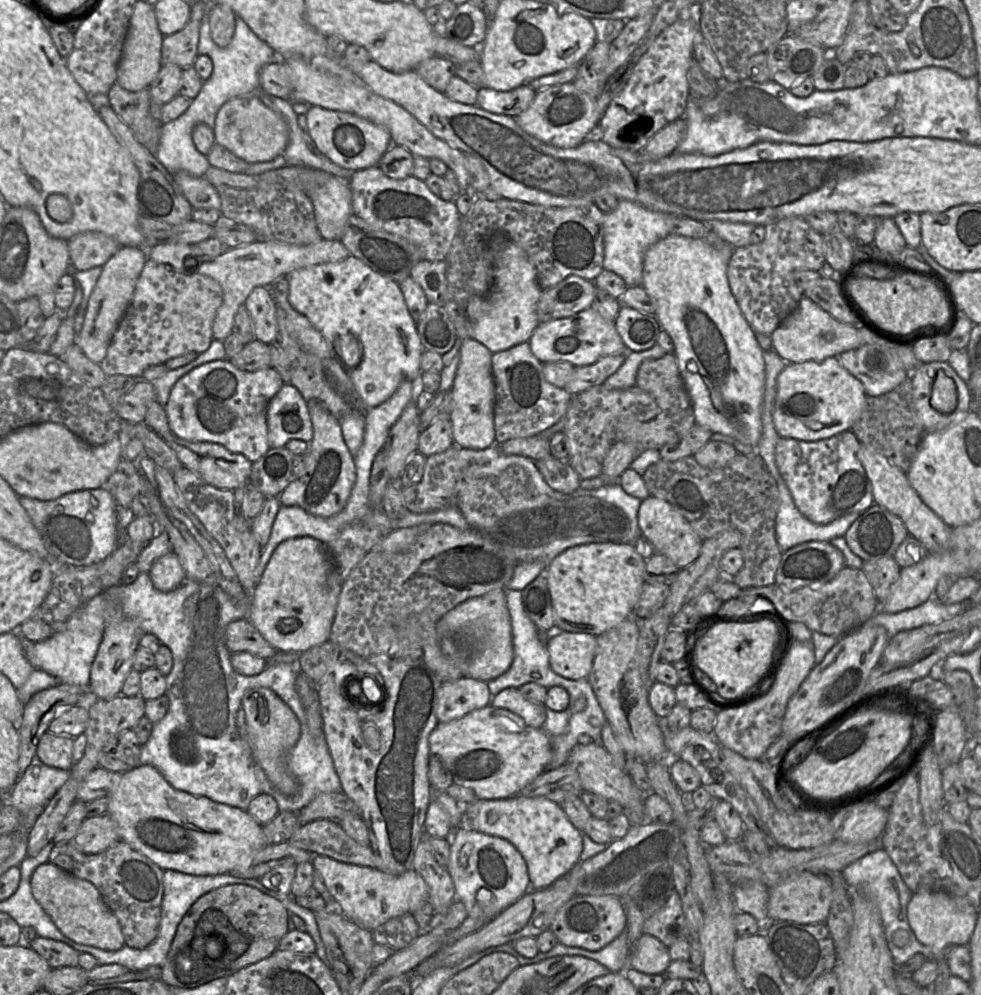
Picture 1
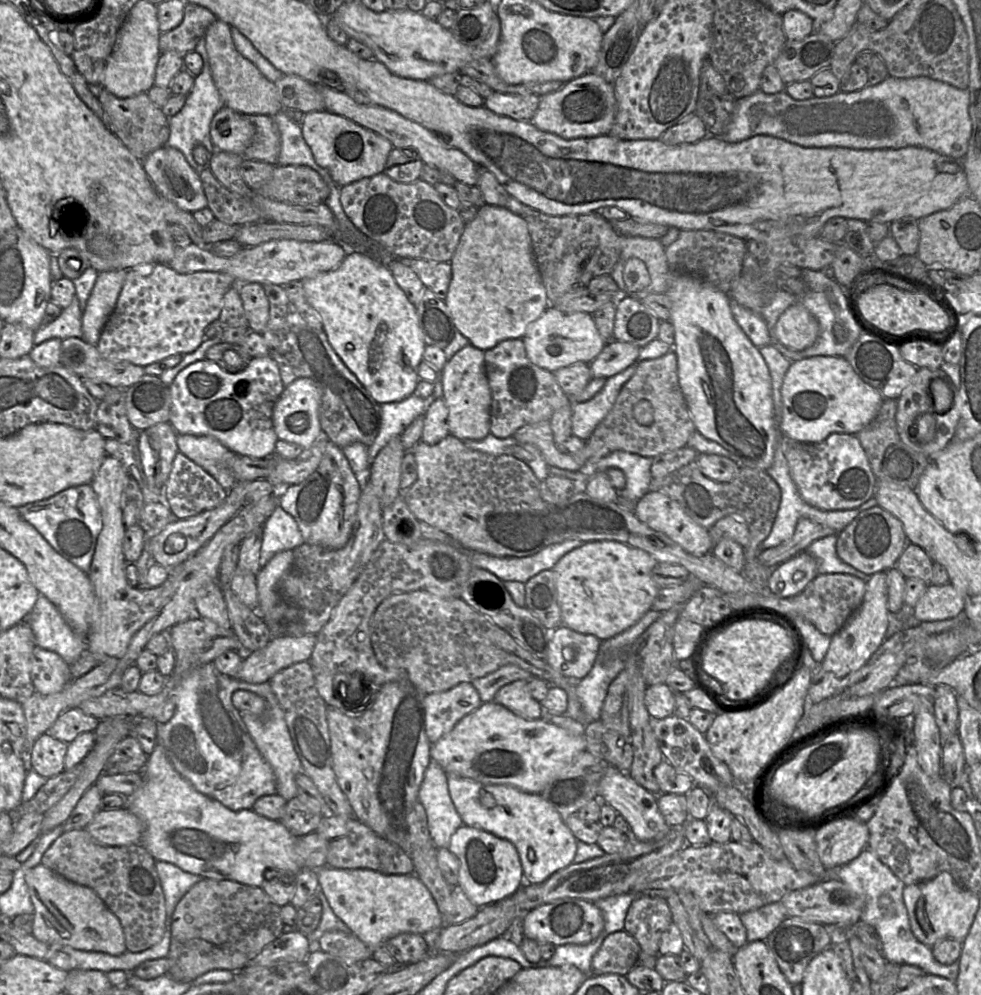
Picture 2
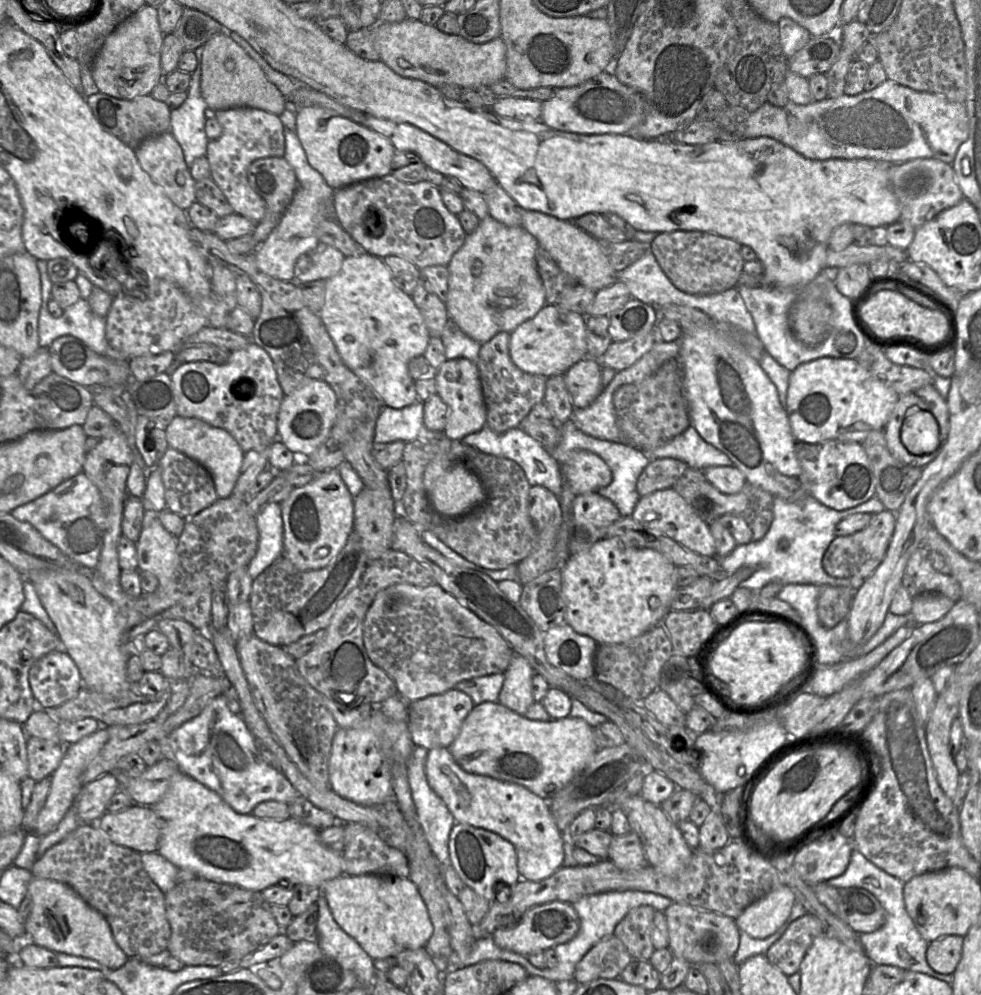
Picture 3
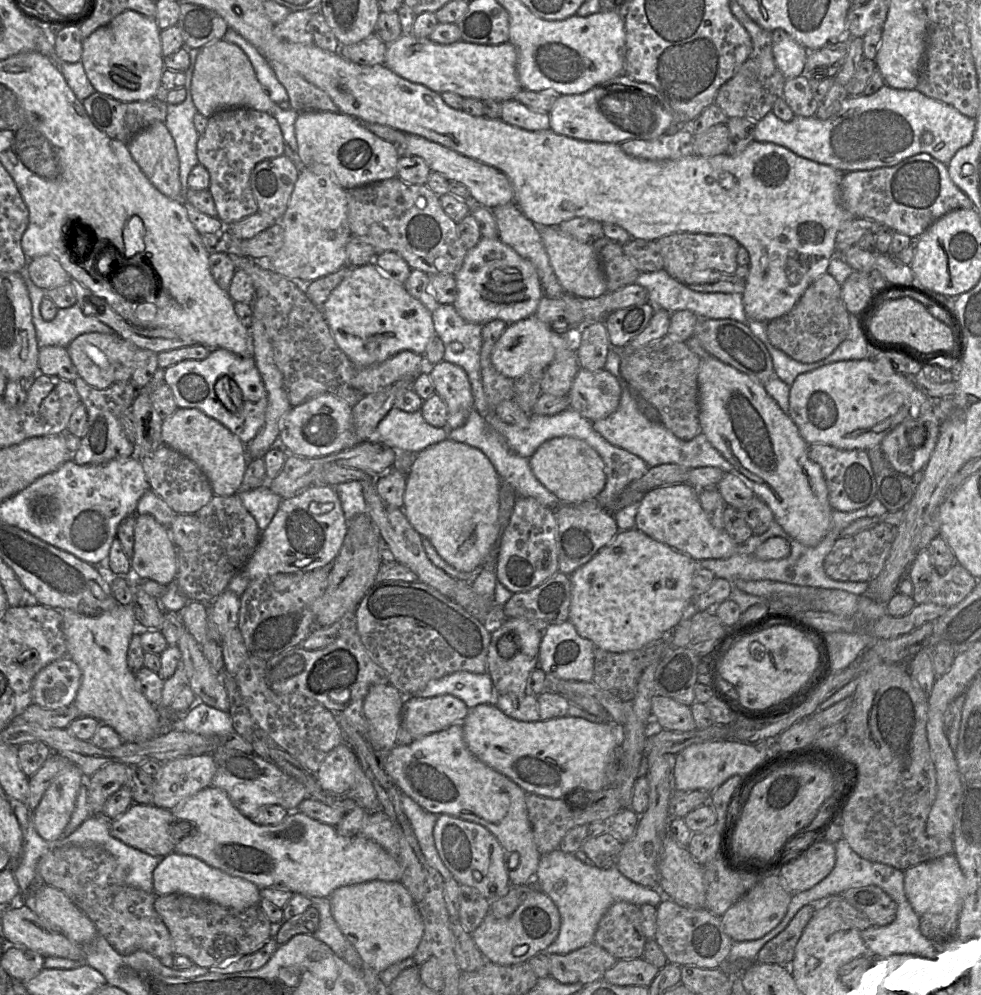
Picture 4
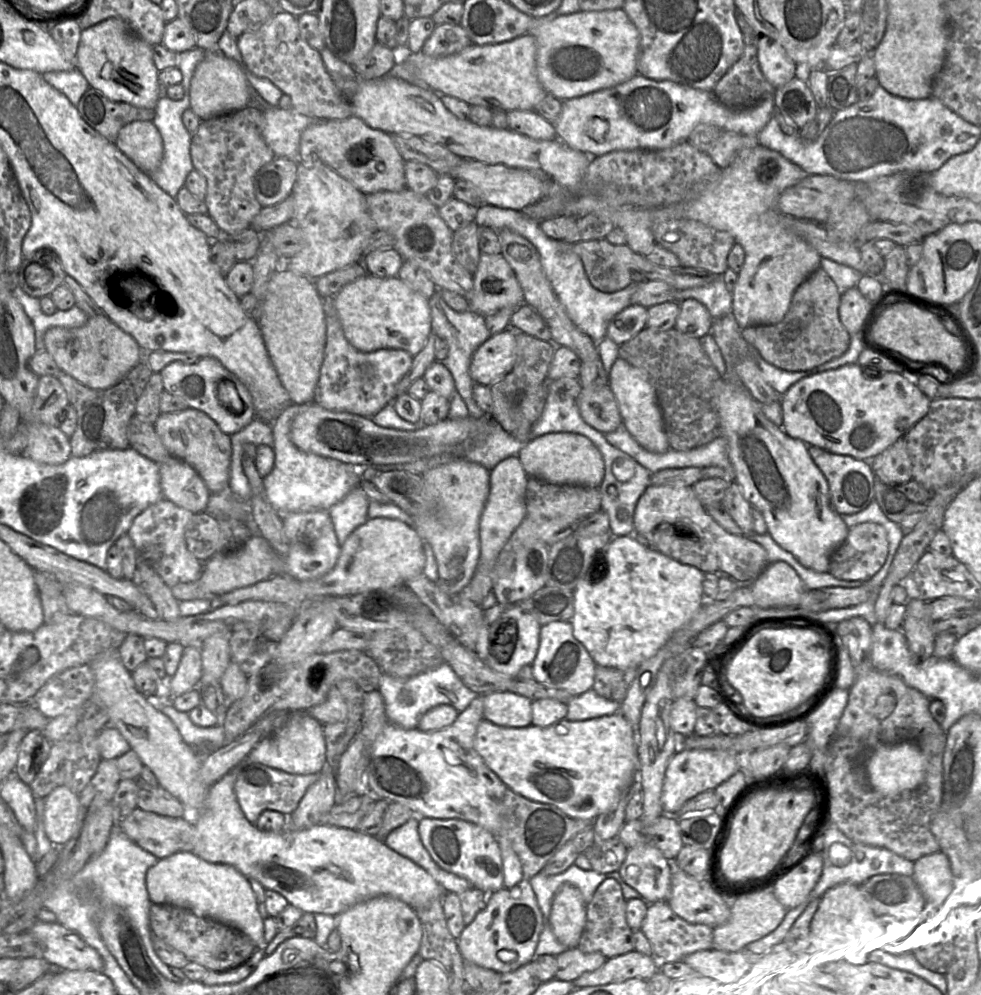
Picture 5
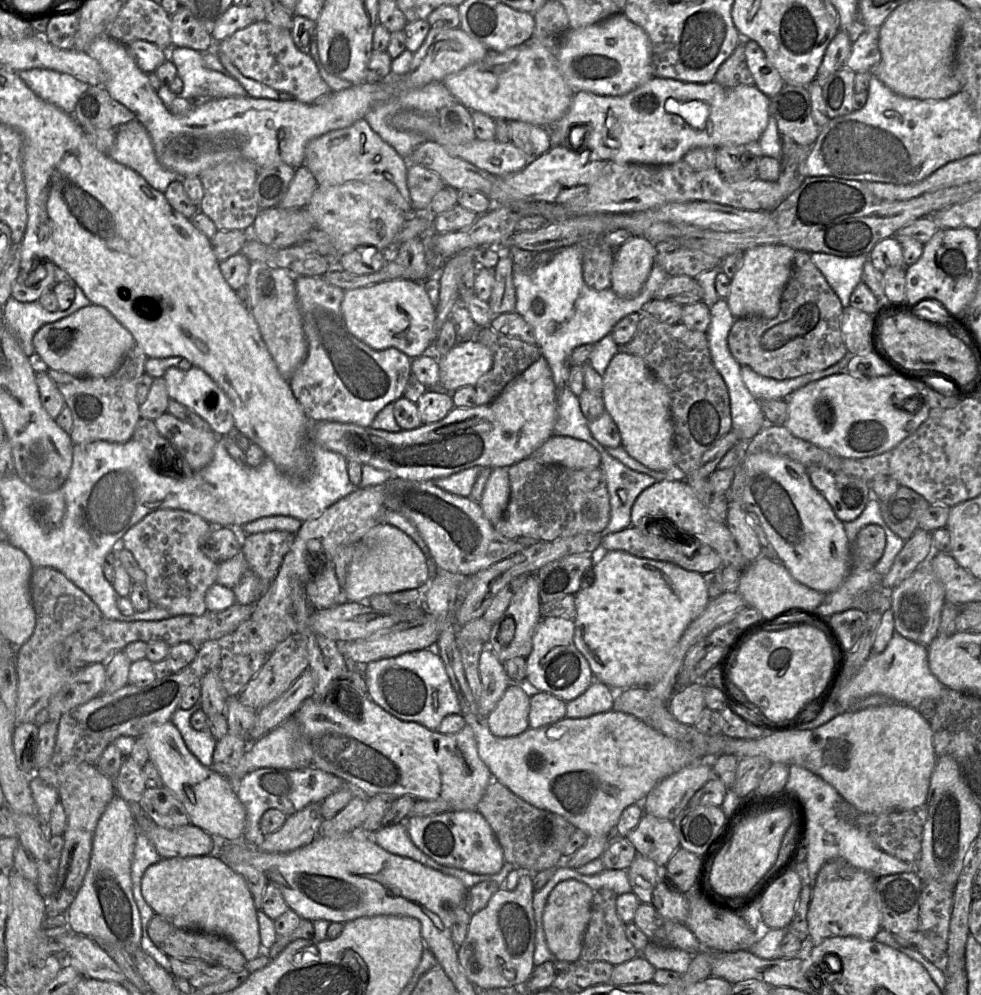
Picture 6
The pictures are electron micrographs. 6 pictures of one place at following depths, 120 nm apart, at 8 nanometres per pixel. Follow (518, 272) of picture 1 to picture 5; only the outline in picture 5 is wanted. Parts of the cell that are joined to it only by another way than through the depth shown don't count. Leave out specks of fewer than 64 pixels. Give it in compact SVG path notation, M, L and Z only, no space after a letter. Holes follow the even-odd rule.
M480 252L479 263L473 274L473 284L469 309L483 316L506 307L517 309L524 304L522 288L501 253Z

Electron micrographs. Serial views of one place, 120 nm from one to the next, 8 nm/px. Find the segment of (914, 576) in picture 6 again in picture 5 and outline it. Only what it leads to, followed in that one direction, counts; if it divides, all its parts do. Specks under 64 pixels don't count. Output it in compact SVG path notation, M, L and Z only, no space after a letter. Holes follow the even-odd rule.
M910 598L906 605L902 632L908 640L911 653L919 660L925 660L934 653L936 636L932 621L927 614L927 602Z

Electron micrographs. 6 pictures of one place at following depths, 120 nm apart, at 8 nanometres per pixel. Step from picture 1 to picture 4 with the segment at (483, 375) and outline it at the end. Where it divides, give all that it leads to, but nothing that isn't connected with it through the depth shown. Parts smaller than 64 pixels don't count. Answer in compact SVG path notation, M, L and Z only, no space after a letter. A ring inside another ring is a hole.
M441 361L424 372L429 374L435 392L448 408L447 430L461 427L474 410L474 399L467 373L458 365Z

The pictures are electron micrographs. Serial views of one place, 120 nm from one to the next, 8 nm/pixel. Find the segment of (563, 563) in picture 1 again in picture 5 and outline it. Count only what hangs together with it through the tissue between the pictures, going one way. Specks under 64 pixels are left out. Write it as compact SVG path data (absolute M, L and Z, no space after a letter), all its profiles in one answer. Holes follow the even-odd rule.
M633 534L613 537L601 553L601 557L597 558L593 564L588 567L587 575L578 582L574 589L574 614L571 619L573 635L583 644L596 665L620 669L638 667L645 660L654 656L659 649L666 644L673 633L682 627L706 600L703 594L704 574L705 573L694 566L682 564L650 548L645 543L640 542Z

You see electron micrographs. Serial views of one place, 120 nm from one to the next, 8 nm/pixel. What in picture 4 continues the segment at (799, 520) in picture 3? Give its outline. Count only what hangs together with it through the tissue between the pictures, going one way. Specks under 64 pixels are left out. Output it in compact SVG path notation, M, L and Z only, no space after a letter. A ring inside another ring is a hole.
M874 498L867 506L854 511L844 512L833 510L831 513L831 526L828 533L821 540L821 542L814 547L805 546L797 540L791 538L783 530L783 528L775 520L773 520L769 528L764 533L761 535L752 535L746 542L738 545L738 549L732 556L725 559L706 559L700 561L699 563L702 568L712 571L717 578L723 578L730 582L736 580L772 580L797 586L838 589L857 596L862 596L866 594L869 585L868 582L846 582L831 579L824 571L824 558L830 551L836 539L840 537L840 531L845 526L859 518L881 516L886 512L886 508L876 498ZM775 536L784 538L789 542L789 555L780 559L768 561L759 560L755 556L755 550L767 539Z

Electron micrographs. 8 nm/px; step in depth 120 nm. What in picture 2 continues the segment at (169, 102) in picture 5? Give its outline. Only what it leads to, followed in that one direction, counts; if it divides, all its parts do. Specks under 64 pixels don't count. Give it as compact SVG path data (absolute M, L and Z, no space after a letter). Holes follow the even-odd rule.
M205 36L197 43L194 51L201 55L203 68L200 74L195 77L194 85L187 95L183 108L169 118L170 134L166 145L182 152L190 166L199 174L208 167L197 164L193 156L193 149L196 145L203 145L210 154L213 153L214 144L210 137L210 124L214 115L225 105L212 79Z

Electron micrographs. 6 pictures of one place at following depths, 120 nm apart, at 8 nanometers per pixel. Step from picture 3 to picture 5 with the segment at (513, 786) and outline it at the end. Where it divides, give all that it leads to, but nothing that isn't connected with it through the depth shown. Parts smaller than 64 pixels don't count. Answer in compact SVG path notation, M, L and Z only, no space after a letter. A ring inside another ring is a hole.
M478 695L451 726L438 731L422 732L419 729L405 729L388 722L371 747L367 780L369 791L377 798L398 802L415 811L420 817L465 820L491 832L501 851L504 888L512 888L525 878L521 862L506 836L506 830L503 829L501 805L508 787L488 767L474 747L477 727L484 718L484 698L485 695Z

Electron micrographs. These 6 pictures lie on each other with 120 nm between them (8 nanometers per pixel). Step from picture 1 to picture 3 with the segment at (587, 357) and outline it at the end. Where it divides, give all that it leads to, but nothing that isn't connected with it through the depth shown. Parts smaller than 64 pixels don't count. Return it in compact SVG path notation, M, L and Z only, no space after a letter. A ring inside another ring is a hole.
M548 304L531 319L510 333L509 354L522 371L549 378L564 374L571 366L588 357L586 316L562 311L556 304Z

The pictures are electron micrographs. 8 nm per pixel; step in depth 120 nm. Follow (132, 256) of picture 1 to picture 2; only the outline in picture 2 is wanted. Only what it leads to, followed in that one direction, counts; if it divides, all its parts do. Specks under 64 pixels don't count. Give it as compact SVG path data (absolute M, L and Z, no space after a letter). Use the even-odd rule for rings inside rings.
M128 270L100 272L82 316L82 340L96 346L101 332L115 309Z

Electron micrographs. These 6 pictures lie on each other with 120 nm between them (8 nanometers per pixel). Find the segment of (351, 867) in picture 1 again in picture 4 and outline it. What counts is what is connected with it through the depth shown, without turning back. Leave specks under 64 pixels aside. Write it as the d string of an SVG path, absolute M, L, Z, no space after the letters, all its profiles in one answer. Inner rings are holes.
M372 880L342 886L329 896L332 915L365 967L380 975L386 968L413 955L424 933L421 915L401 881Z

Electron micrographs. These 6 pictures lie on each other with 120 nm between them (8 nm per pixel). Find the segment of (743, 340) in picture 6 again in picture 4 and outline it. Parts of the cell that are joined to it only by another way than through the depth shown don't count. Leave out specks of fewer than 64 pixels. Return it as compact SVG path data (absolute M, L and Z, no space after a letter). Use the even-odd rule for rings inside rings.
M828 273L814 280L805 290L795 306L786 314L767 322L769 341L796 361L813 363L829 356L847 337L850 313L845 307L841 285Z

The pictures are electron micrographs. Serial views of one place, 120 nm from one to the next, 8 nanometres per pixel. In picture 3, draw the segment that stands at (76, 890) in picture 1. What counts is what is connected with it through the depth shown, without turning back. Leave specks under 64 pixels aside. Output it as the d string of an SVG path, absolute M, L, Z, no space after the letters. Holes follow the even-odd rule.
M33 877L28 886L33 907L25 922L26 937L32 944L55 953L89 958L110 969L126 964L129 957L115 942L106 918L88 905L69 885Z

